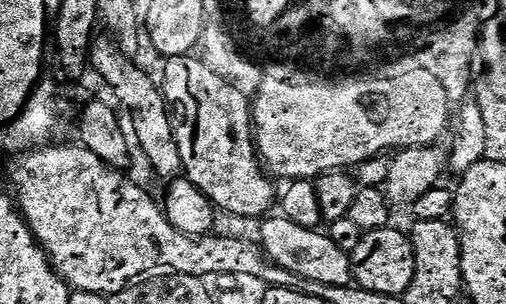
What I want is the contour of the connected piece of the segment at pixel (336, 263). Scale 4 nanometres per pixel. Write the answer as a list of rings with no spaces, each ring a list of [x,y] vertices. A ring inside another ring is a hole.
[[[269,216],[260,223],[259,245],[269,259],[289,272],[295,272],[307,280],[315,280],[328,286],[348,286],[354,281],[353,264],[348,249],[344,250],[337,242],[332,242],[321,230],[299,228],[284,216]]]

